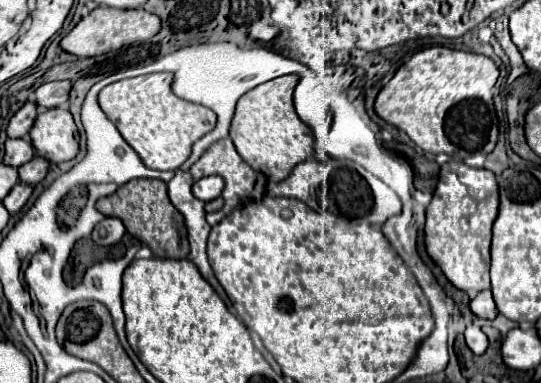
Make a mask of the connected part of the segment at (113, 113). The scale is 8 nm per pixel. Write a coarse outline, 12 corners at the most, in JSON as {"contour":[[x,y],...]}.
{"contour":[[172,73],[110,83],[98,103],[144,165],[180,169],[216,125]]}

